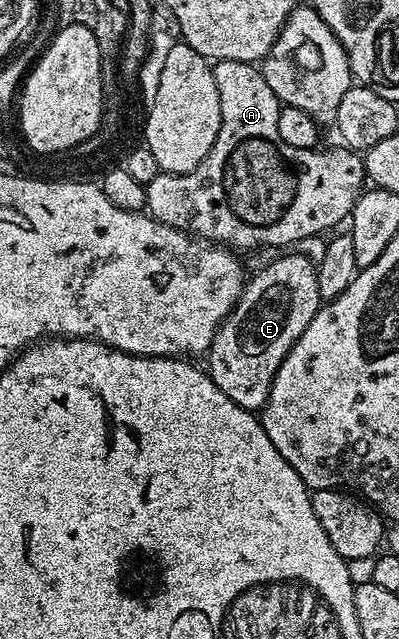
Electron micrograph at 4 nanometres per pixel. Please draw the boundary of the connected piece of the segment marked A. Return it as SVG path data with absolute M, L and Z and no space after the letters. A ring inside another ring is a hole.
M223 59L217 60L213 64L213 69L216 89L220 93L220 117L222 118L220 121L220 133L216 133L216 141L212 145L208 157L204 157L204 161L200 161L200 165L195 171L189 171L183 175L159 173L156 177L152 177L150 183L146 184L145 210L148 212L150 218L154 219L157 223L167 223L169 227L185 231L186 234L193 235L207 243L225 245L227 248L237 249L239 252L250 251L253 247L282 247L280 249L286 249L291 246L289 243L298 243L301 239L310 239L313 235L318 235L321 231L326 231L329 227L336 226L341 219L345 220L350 212L354 210L358 196L362 194L364 184L367 182L366 165L363 156L357 151L351 151L345 145L330 147L327 151L318 151L319 149L315 149L314 147L292 149L292 145L287 145L281 139L280 129L276 129L280 104L276 93L272 93L268 81L264 81L261 70L253 63L224 61Z

